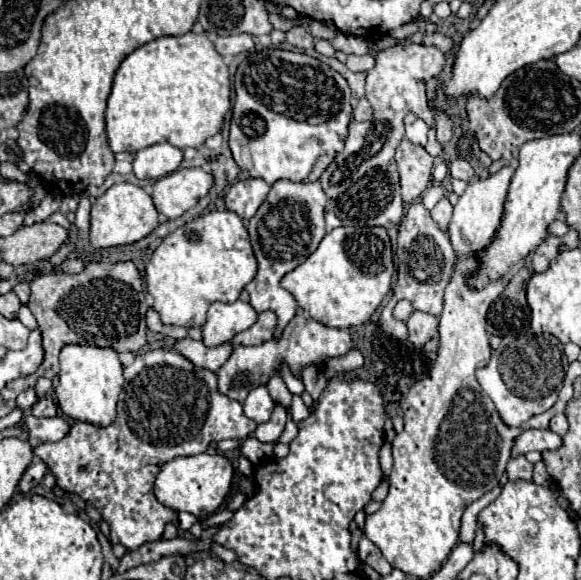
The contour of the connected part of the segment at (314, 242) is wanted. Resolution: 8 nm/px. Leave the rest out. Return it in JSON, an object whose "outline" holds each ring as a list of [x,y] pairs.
{"outline":[[[277,180],[271,186],[269,196],[257,210],[253,218],[247,220],[247,230],[251,236],[253,252],[259,262],[257,276],[247,284],[247,292],[251,296],[251,306],[257,312],[271,310],[277,314],[277,330],[273,334],[275,340],[281,338],[285,326],[297,312],[295,298],[279,286],[281,278],[297,268],[301,262],[305,262],[319,246],[319,242],[325,236],[325,204],[327,196],[319,182],[291,182],[291,180]]]}

